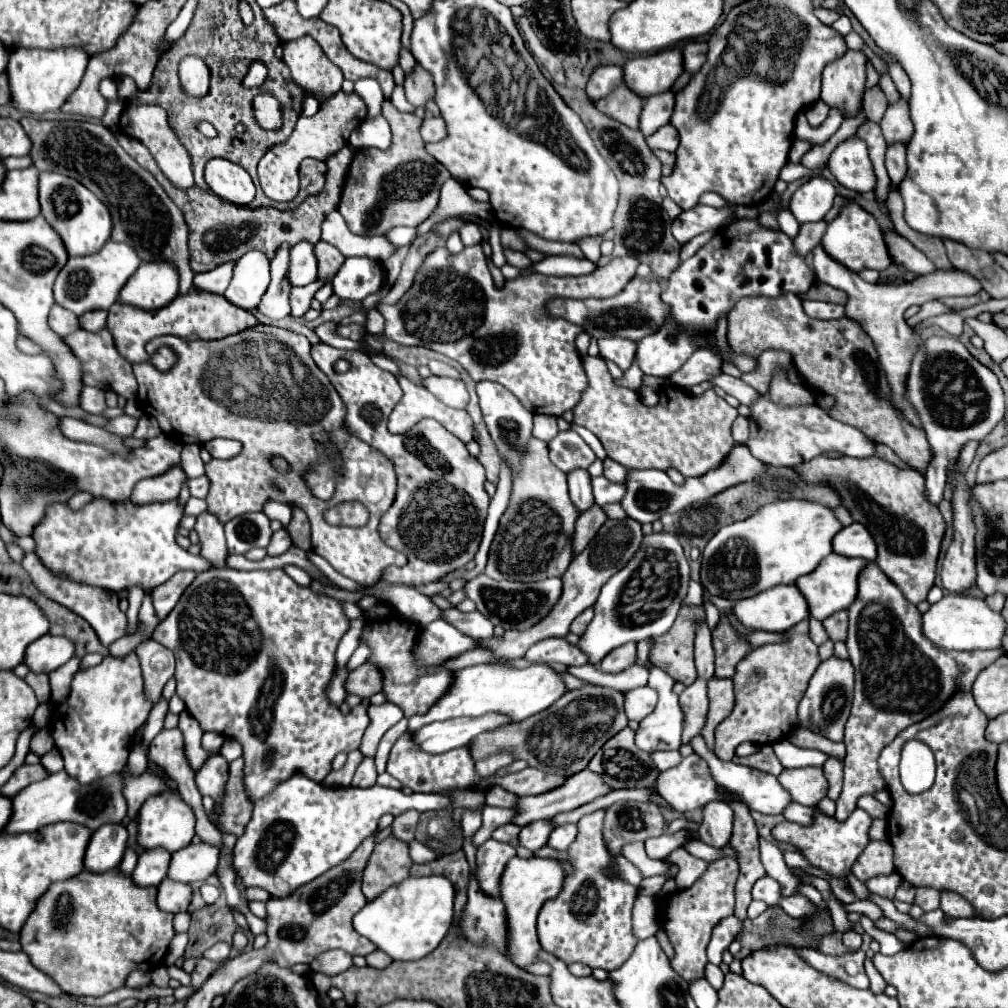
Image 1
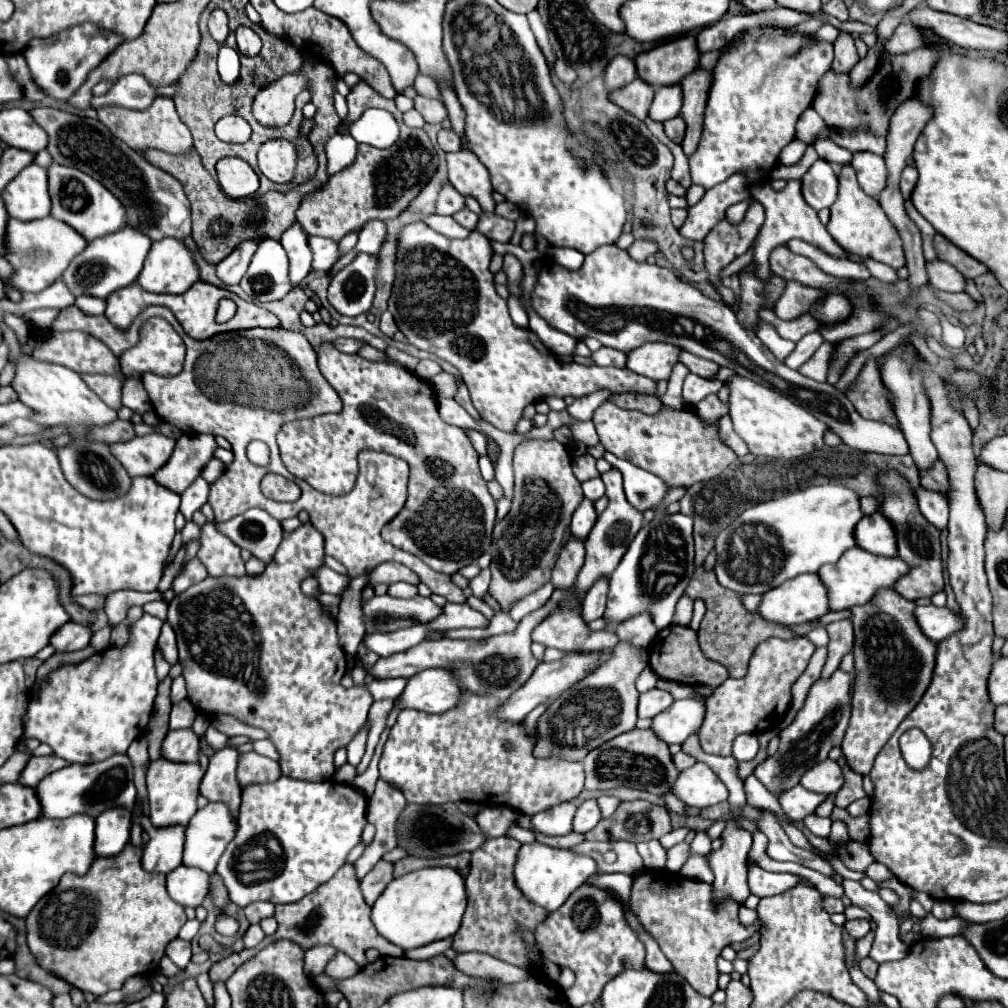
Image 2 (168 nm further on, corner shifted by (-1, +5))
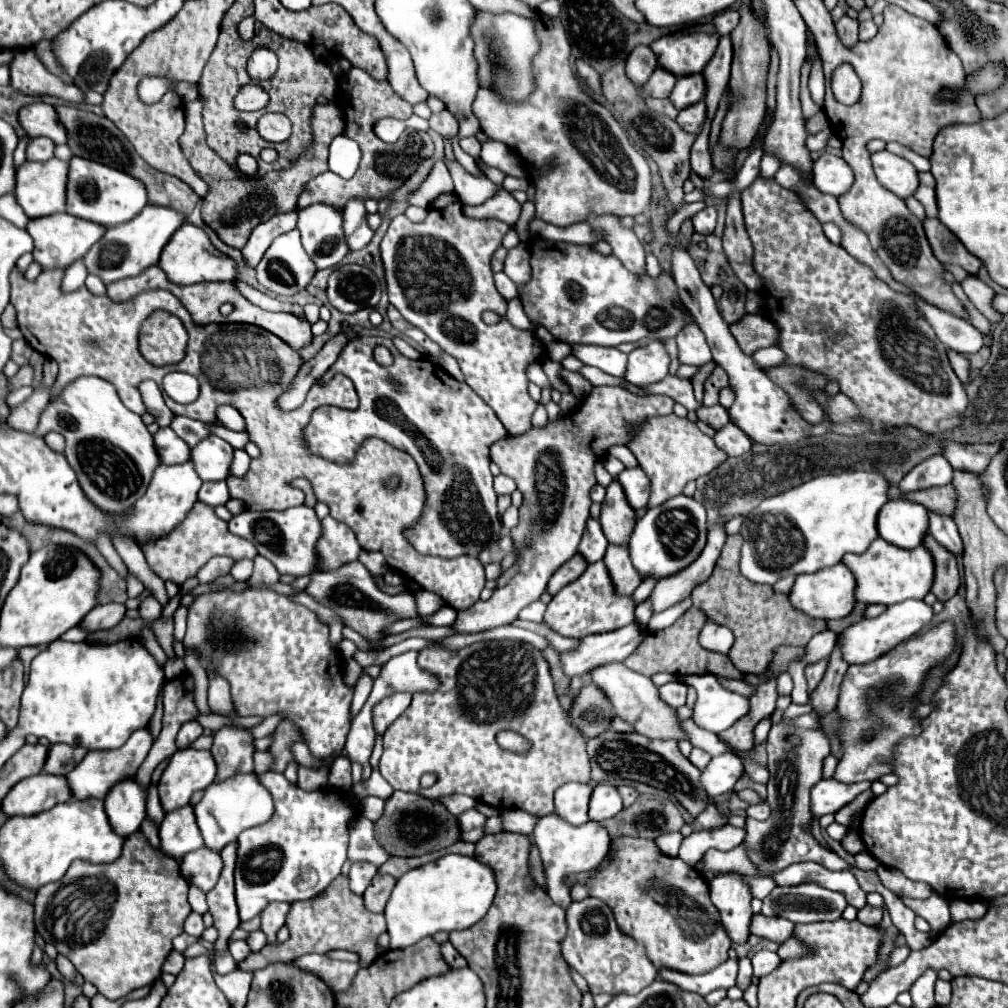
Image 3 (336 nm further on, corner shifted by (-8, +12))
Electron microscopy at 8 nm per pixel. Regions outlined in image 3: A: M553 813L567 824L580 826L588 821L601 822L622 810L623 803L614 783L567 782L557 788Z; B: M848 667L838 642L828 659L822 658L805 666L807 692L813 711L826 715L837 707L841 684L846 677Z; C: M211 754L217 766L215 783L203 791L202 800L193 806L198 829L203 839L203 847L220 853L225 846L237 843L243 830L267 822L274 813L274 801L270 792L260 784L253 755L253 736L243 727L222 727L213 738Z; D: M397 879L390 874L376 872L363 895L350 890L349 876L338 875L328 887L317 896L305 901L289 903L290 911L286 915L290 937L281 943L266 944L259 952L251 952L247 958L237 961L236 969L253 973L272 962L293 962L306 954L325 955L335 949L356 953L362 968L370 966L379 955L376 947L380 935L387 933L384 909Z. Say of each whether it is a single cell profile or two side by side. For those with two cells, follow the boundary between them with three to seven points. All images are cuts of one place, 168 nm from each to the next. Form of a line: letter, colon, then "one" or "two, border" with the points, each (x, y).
A: two, border (594, 784), (588, 800), (587, 814), (589, 820)
B: two, border (828, 659), (823, 676), (813, 689), (811, 695)
C: two, border (254, 773), (235, 773), (215, 783)
D: two, border (363, 895), (362, 901), (368, 909), (382, 913)

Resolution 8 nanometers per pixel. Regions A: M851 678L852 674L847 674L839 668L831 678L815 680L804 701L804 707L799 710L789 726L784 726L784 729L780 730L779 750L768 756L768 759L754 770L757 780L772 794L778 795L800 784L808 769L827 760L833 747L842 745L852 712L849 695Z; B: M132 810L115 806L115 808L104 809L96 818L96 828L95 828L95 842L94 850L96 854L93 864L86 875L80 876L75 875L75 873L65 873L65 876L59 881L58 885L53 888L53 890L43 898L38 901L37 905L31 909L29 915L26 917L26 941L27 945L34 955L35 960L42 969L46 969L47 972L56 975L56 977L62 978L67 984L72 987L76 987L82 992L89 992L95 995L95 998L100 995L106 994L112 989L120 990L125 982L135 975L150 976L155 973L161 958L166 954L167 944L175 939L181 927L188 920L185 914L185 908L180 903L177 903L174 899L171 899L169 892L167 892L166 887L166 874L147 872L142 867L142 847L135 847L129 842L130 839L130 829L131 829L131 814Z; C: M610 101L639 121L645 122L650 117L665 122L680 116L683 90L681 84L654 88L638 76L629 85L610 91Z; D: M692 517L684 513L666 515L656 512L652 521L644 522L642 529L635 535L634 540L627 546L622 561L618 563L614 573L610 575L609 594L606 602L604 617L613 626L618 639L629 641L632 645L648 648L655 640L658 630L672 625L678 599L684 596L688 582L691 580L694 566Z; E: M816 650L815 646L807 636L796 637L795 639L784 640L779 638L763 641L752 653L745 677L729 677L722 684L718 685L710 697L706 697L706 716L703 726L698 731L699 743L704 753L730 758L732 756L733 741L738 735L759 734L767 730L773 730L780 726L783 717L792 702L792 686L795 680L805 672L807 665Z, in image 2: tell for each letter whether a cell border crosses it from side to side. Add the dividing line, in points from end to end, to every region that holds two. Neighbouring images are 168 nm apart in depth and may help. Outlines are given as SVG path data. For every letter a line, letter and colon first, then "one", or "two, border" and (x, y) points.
A: one
B: two, border (128, 841), (113, 856), (96, 857)
C: two, border (656, 88), (648, 109), (648, 116)
D: two, border (613, 626), (629, 616), (646, 611), (651, 615), (651, 619), (658, 629)
E: one

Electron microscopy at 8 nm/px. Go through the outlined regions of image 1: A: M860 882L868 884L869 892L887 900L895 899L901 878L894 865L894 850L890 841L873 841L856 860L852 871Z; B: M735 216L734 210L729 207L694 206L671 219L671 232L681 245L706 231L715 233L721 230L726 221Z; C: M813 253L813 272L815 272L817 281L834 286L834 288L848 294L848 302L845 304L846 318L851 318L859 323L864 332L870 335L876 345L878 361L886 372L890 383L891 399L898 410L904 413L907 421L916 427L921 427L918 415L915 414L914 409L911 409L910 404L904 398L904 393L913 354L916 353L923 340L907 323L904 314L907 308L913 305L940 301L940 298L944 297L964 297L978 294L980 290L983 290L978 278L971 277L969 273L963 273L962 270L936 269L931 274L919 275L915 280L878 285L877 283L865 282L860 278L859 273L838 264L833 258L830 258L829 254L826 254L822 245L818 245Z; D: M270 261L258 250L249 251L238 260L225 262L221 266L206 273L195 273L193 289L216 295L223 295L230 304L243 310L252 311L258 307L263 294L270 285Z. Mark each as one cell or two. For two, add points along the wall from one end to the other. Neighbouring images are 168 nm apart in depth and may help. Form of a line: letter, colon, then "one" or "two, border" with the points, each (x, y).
A: two, border (896, 873), (876, 875), (868, 883)
B: one
C: one
D: two, border (235, 261), (229, 284), (223, 294)

